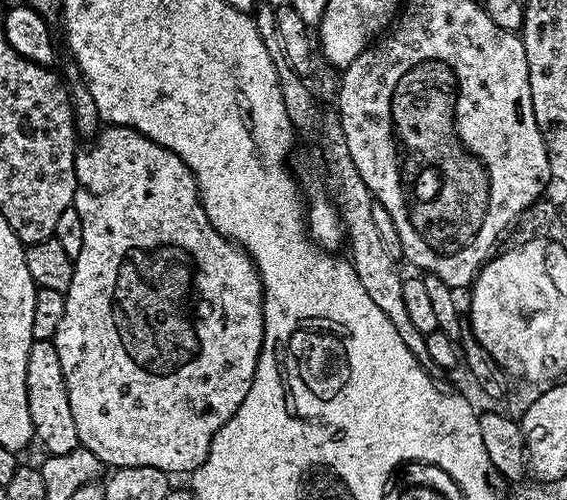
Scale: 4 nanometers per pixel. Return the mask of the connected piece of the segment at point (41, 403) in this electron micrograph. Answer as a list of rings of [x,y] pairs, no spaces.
[[[49,339],[34,340],[27,362],[27,396],[29,417],[33,417],[35,439],[43,442],[47,455],[73,453],[77,449],[77,425],[73,421],[73,409],[69,409],[69,393],[65,389],[65,377],[61,373],[61,357],[57,357],[54,342]]]

